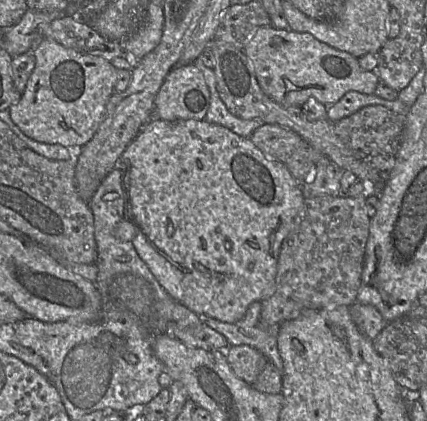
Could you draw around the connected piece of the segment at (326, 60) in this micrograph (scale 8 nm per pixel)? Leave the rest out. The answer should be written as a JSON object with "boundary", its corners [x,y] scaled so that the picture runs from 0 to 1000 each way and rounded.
{"boundary":[[[609,62],[567,119],[583,140],[614,216],[667,254],[700,254],[735,230],[763,252],[792,242],[815,216],[876,223],[890,192],[878,169],[850,166],[838,138],[787,116],[719,76]]]}

